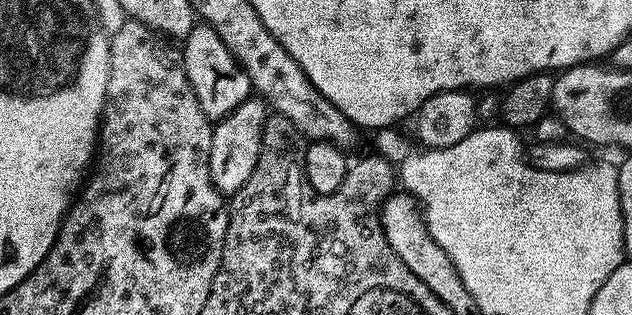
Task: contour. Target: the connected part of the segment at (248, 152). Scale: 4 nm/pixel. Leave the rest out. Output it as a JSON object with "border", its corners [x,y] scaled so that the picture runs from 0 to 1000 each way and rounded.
{"border":[[[394,308],[383,333],[377,333],[377,346],[337,400],[329,533],[335,584],[348,603],[350,619],[366,625],[383,600],[383,587],[389,587],[389,575],[396,575],[396,549],[402,549],[411,479],[418,470],[415,422],[426,362],[427,343],[416,314]]]}

